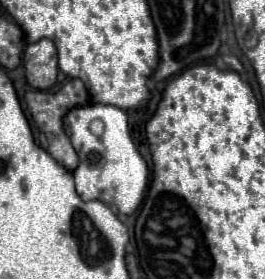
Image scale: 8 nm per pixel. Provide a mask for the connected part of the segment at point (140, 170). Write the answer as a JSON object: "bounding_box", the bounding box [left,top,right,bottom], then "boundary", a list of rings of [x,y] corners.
{"bounding_box":[63,104,149,214],"boundary":[[[87,104],[71,110],[63,122],[79,154],[79,166],[73,170],[77,194],[83,200],[101,200],[121,214],[133,214],[145,198],[149,166],[129,136],[127,112],[111,104]]]}

